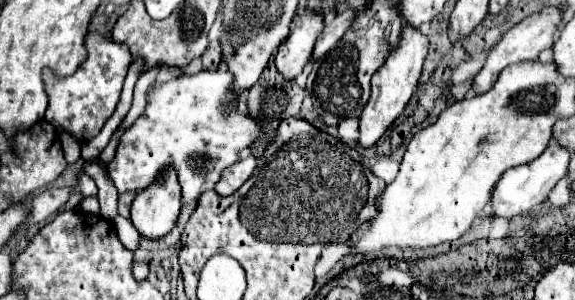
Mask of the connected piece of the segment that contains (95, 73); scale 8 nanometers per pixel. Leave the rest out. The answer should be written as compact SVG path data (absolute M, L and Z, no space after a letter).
M96 32L88 34L86 38L86 60L78 66L78 70L70 76L58 76L54 72L44 72L44 90L48 94L48 108L46 108L46 122L56 128L68 130L76 140L88 142L92 140L104 126L104 122L114 114L116 104L120 100L122 84L126 78L128 64L132 60L126 46L112 42Z

